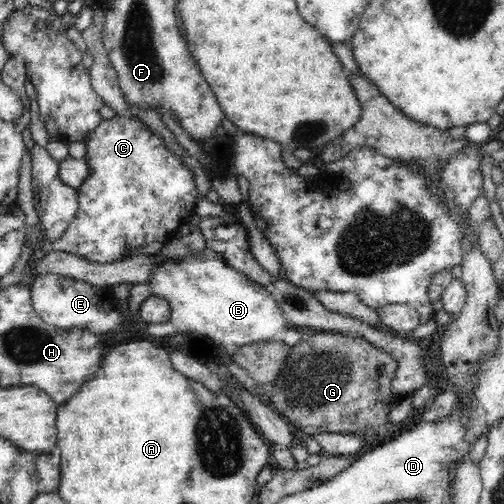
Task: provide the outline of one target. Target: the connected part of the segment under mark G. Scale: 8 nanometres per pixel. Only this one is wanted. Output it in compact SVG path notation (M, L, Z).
M308 331L296 346L291 348L281 371L273 381L273 394L270 406L275 413L281 414L304 434L334 432L344 434L374 436L383 440L394 428L388 423L391 412L392 396L389 392L389 381L396 372L397 362L392 355L382 352L361 337L352 335L331 334L324 331Z

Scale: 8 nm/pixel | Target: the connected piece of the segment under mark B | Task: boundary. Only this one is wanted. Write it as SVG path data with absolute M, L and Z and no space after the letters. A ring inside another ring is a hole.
M205 246L201 251L190 253L184 260L175 262L166 260L156 265L150 280L149 291L151 295L158 296L169 305L169 319L164 324L148 324L148 334L153 337L173 336L181 333L192 333L196 336L208 336L218 346L256 344L257 341L276 340L278 330L289 327L284 313L277 301L271 296L263 284L249 280L238 269L234 269L215 249Z

